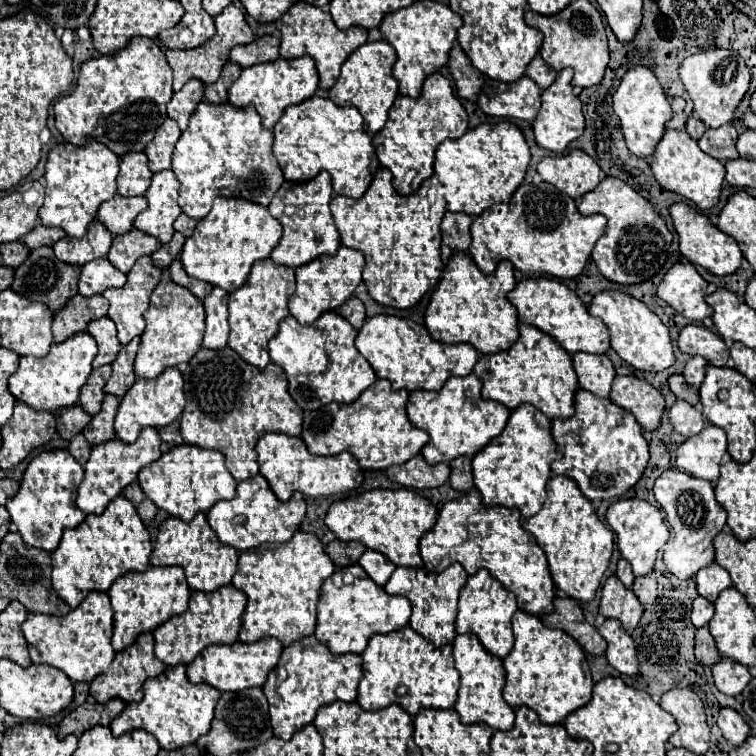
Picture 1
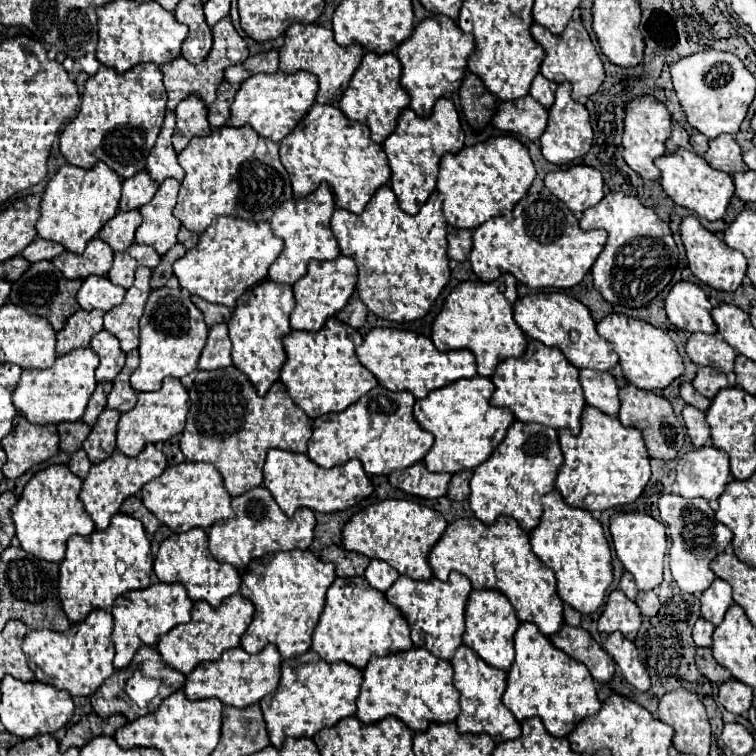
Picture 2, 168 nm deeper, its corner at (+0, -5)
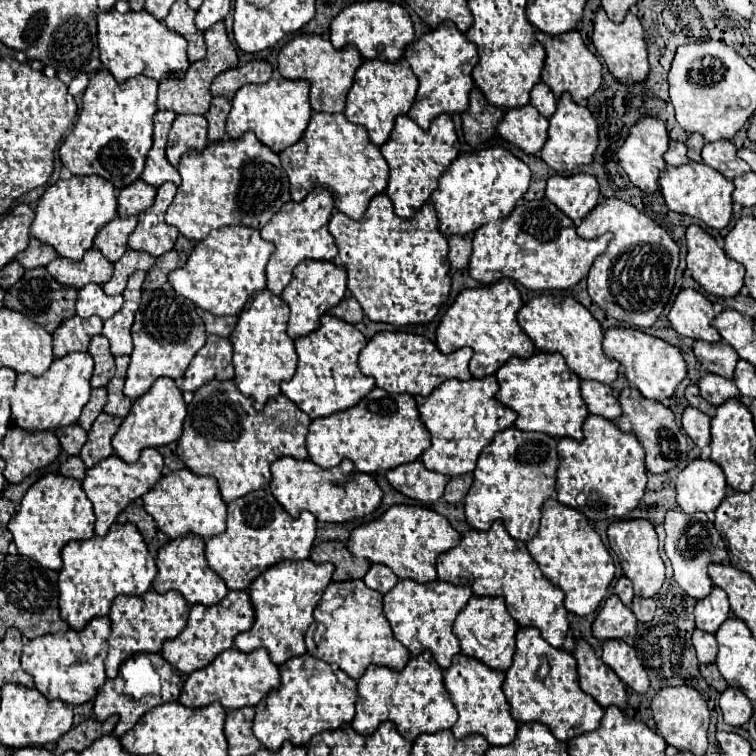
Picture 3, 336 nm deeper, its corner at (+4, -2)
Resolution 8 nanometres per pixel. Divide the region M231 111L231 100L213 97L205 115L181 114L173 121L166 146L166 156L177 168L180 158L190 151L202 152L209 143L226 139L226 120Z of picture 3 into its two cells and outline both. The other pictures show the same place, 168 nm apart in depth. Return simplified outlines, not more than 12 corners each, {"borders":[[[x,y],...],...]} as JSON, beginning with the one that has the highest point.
{"borders":[[[213,97],[205,113],[209,143],[226,139],[231,100]],[[181,114],[173,121],[166,156],[177,168],[190,151],[208,147],[205,115]]]}

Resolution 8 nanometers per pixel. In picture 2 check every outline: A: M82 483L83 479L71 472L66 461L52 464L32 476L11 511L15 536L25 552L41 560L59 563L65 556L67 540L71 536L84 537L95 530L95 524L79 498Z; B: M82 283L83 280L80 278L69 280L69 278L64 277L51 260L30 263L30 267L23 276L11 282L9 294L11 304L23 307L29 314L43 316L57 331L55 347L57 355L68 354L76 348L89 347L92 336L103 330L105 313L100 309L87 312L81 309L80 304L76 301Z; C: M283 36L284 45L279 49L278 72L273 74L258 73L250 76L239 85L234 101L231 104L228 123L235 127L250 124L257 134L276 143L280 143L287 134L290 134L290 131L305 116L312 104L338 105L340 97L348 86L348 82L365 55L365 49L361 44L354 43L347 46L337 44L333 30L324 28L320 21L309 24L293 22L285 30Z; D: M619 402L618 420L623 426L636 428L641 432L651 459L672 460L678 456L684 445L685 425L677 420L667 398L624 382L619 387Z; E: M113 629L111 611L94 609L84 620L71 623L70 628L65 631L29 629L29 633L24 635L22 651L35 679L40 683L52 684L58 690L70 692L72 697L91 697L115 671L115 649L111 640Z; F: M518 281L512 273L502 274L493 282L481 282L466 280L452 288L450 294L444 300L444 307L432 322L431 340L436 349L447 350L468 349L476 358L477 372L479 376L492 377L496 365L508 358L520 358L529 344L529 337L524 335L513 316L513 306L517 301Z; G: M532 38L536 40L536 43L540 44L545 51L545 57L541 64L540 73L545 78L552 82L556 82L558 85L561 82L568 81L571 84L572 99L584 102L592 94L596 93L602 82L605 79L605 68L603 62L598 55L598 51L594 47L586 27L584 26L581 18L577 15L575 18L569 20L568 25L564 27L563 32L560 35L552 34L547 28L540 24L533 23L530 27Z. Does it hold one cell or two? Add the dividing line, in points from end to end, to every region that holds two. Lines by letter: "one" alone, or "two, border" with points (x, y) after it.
A: one
B: two, border (80, 309), (74, 311), (57, 331)
C: two, border (279, 70), (287, 73), (305, 70), (314, 74), (318, 84), (316, 102)
D: one
E: one
F: one
G: one

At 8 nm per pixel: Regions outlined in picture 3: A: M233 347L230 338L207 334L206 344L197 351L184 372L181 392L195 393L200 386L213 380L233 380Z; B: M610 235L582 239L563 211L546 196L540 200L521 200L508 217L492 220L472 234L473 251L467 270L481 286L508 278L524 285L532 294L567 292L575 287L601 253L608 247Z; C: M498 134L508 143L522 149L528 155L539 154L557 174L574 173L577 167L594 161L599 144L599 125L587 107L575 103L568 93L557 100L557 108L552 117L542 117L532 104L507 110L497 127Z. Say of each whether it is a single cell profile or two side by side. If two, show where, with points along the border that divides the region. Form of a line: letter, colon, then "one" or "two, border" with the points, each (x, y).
A: one
B: one
C: two, border (549, 119), (547, 139), (538, 151), (539, 153)

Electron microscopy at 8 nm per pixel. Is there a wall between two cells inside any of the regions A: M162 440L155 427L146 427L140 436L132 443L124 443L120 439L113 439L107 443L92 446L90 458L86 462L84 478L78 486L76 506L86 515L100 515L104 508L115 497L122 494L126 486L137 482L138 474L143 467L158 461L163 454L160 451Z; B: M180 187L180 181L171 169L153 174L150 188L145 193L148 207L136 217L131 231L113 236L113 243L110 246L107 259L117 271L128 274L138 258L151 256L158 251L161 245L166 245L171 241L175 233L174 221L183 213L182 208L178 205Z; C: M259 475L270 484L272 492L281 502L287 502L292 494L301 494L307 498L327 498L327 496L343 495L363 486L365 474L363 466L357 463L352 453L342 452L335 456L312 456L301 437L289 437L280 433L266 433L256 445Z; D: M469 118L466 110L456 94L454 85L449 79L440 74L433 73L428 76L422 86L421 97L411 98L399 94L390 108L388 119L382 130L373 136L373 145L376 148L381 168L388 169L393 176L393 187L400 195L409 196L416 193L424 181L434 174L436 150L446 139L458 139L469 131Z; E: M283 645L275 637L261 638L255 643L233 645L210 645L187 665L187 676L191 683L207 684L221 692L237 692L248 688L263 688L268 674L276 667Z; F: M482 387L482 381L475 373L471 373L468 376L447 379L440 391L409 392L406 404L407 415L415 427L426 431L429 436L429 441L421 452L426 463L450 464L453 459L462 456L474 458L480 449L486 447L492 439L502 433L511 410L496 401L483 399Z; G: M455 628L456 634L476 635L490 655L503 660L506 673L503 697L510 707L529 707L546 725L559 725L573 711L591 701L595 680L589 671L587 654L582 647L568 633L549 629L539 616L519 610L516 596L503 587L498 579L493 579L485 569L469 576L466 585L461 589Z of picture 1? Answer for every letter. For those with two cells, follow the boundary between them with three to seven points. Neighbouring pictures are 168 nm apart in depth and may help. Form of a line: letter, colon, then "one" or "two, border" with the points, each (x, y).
A: one
B: two, border (133, 228), (141, 230), (145, 234), (150, 234), (161, 244)
C: one
D: one
E: one
F: one
G: two, border (519, 610), (511, 617), (513, 646), (503, 659)

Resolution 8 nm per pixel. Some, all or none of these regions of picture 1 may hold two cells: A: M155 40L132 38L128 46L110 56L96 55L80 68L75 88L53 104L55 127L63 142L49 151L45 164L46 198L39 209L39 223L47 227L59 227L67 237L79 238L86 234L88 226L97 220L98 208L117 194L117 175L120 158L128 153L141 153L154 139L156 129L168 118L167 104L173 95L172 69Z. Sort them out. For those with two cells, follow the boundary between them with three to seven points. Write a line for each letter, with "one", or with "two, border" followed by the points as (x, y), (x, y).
A: two, border (63, 142), (67, 141), (75, 146), (82, 146), (91, 138), (101, 142), (119, 158)

